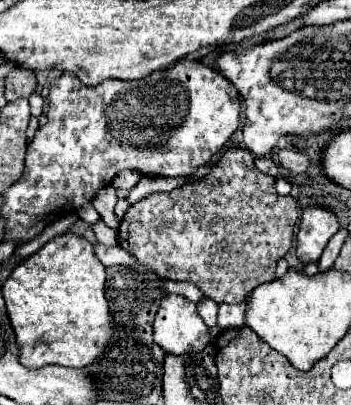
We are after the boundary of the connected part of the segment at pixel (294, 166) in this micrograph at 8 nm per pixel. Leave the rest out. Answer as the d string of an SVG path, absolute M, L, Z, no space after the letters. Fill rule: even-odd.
M282 149L278 155L280 155L280 163L292 173L304 173L308 169L308 165L310 165L310 157L304 155L304 153Z

